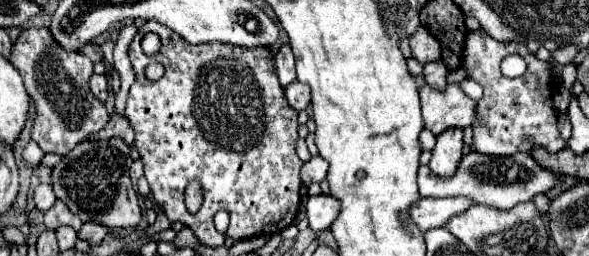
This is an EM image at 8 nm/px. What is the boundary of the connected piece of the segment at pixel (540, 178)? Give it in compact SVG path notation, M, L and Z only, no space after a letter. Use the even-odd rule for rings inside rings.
M471 152L463 156L459 170L451 178L437 176L429 166L419 166L419 194L447 198L447 196L469 196L475 198L477 204L495 206L501 210L509 210L521 202L533 200L537 194L549 192L563 174L555 174L543 166L539 166L529 152L517 152L515 156L483 156L479 152Z

